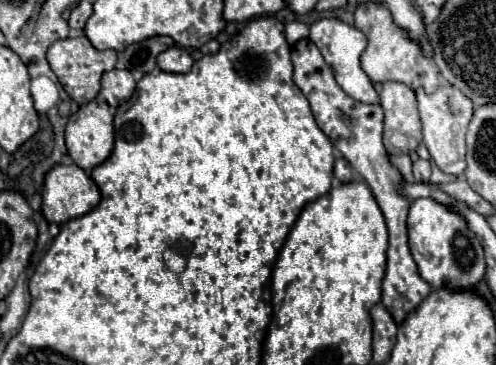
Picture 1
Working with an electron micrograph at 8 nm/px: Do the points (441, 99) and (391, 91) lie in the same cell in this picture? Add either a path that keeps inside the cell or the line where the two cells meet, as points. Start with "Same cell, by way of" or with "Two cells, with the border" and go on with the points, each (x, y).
Two cells, with the border (415, 91), (417, 96), (419, 117), (423, 132), (423, 140), (421, 141), (421, 143)

